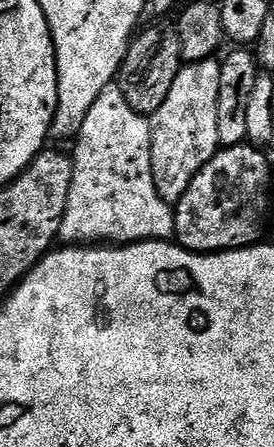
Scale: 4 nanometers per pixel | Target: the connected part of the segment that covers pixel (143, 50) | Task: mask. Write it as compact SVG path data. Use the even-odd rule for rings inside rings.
M150 23L146 30L143 28L131 40L130 49L122 64L120 84L124 95L143 115L154 114L164 104L164 99L168 99L168 91L172 91L172 83L176 83L176 75L184 64L178 30L173 24L166 24L170 23Z

